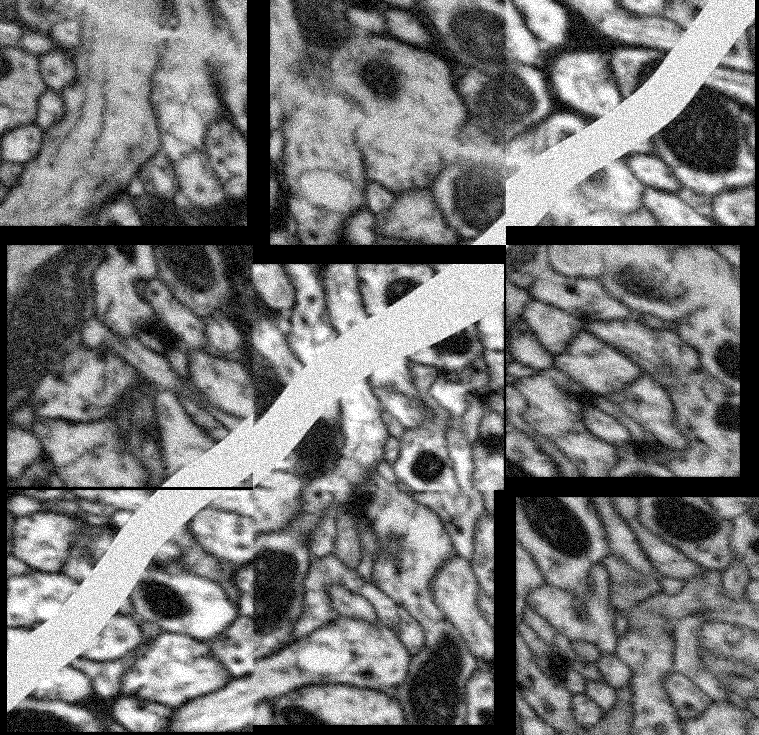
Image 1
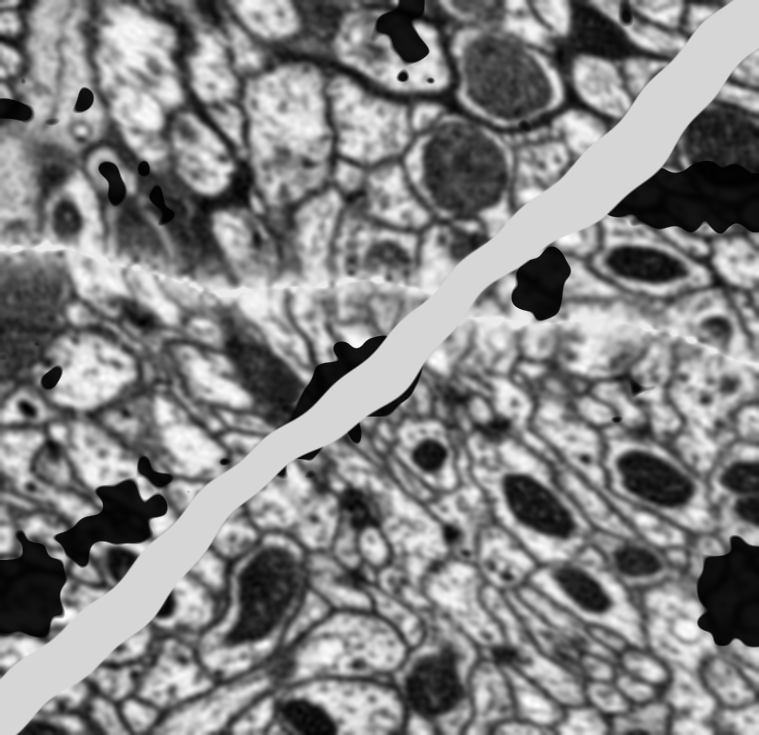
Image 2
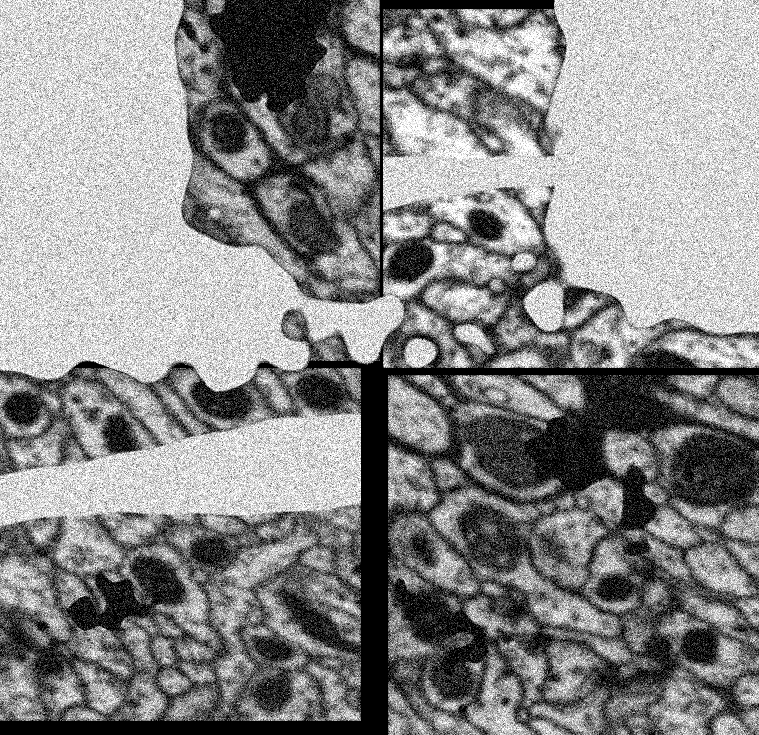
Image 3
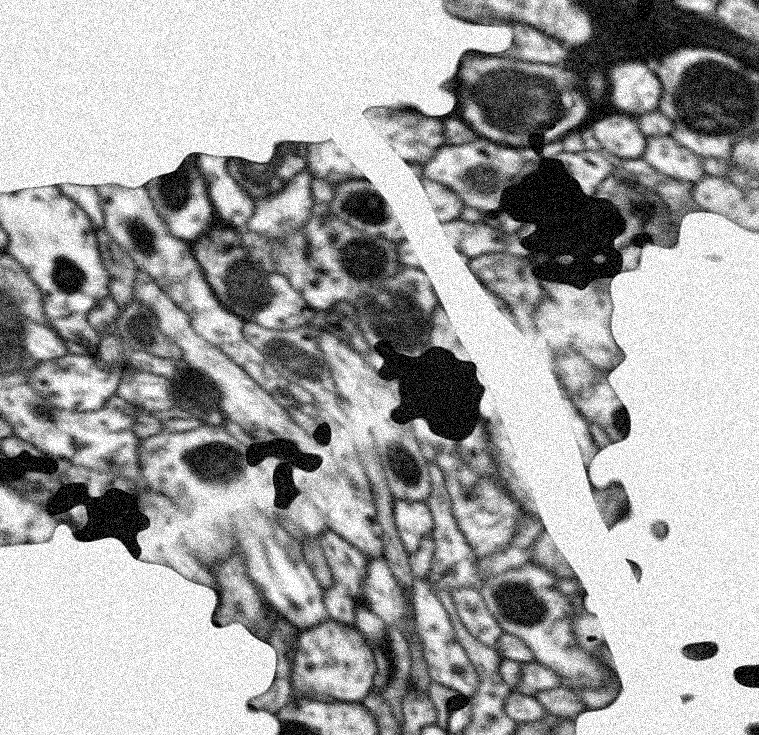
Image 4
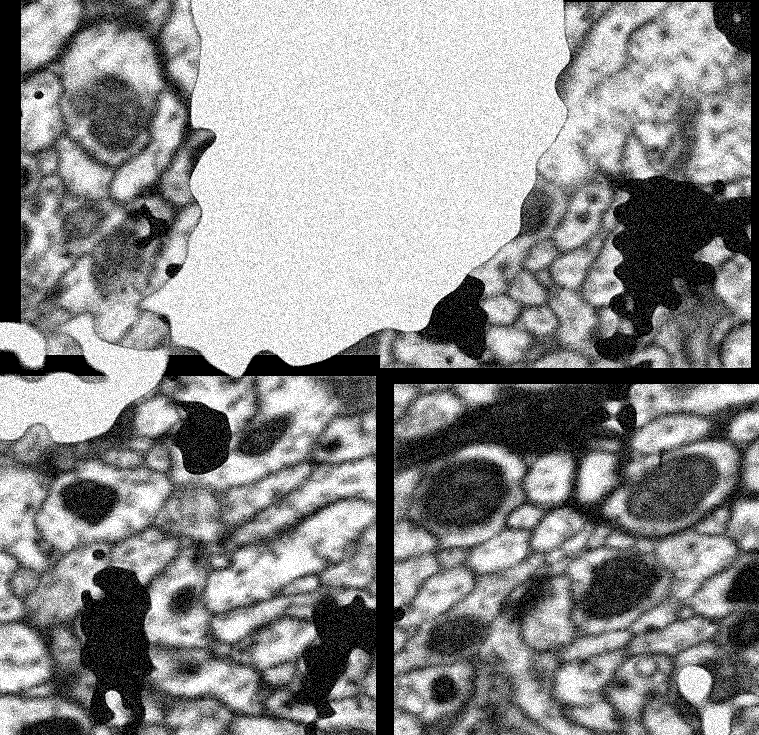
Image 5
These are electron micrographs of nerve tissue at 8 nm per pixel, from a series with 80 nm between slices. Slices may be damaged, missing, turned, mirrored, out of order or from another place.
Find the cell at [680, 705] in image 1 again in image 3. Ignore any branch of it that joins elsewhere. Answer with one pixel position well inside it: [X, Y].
[266, 647]

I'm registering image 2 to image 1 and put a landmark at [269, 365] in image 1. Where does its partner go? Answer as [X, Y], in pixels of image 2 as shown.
[266, 337]

